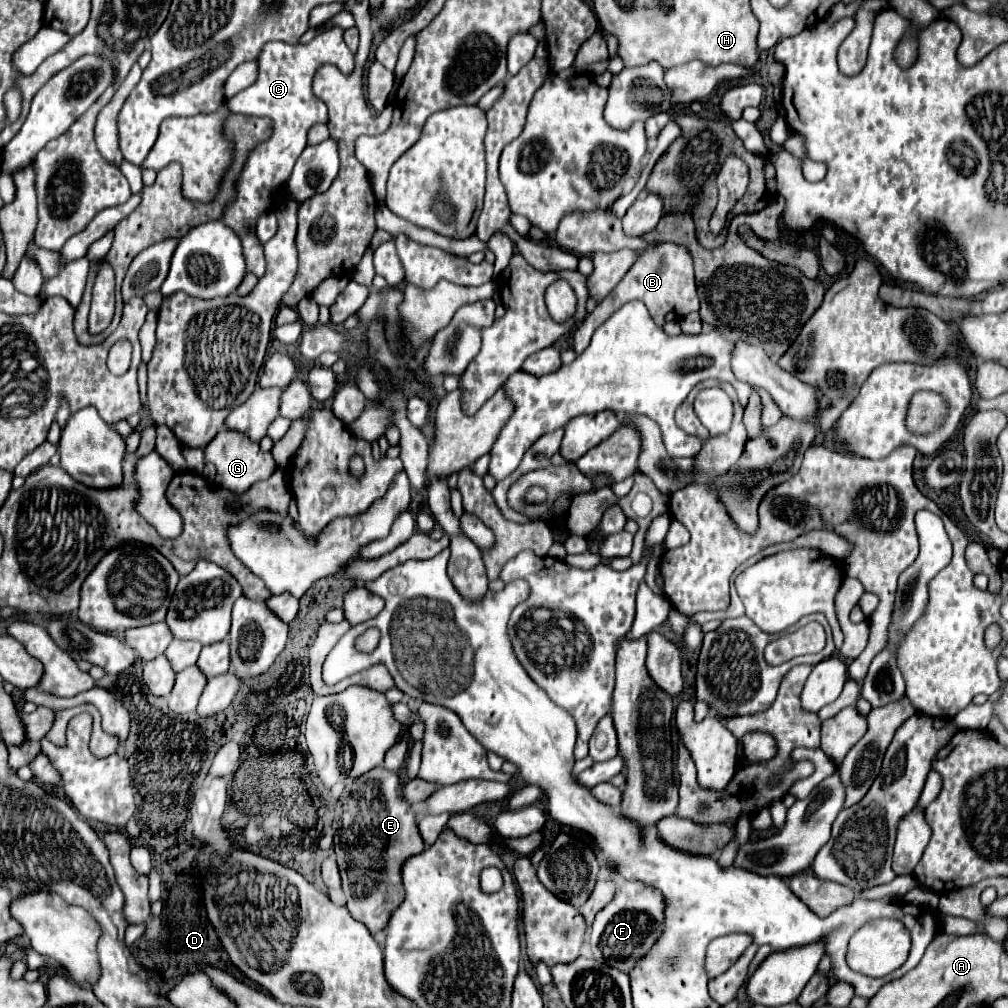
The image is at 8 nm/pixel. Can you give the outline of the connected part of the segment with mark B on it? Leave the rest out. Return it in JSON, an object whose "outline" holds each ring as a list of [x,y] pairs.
{"outline":[[[651,245],[643,257],[639,257],[627,275],[617,283],[617,287],[583,319],[581,327],[573,333],[571,347],[579,355],[587,349],[593,331],[603,325],[617,309],[621,309],[627,301],[641,301],[647,309],[651,319],[661,327],[667,321],[677,321],[679,317],[699,311],[699,299],[695,293],[695,277],[693,277],[693,261],[687,249],[679,249],[679,245]]]}

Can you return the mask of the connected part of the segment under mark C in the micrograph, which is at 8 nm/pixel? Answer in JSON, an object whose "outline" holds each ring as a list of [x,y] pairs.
{"outline":[[[329,27],[323,29],[311,43],[307,45],[287,45],[287,43],[267,43],[263,45],[259,57],[259,75],[257,81],[231,97],[227,101],[229,109],[233,113],[243,113],[251,117],[269,117],[275,125],[275,133],[271,135],[271,141],[265,141],[251,153],[247,159],[247,165],[239,177],[239,193],[235,195],[235,201],[225,209],[223,223],[229,225],[243,241],[243,251],[247,257],[247,271],[255,273],[257,277],[263,277],[265,273],[265,255],[263,255],[263,245],[257,239],[257,235],[251,229],[245,229],[245,223],[255,227],[257,219],[267,213],[275,211],[279,201],[285,201],[285,181],[291,175],[291,169],[299,157],[299,153],[307,145],[307,131],[315,123],[327,123],[327,105],[315,97],[313,93],[313,77],[317,69],[325,63],[336,65],[339,70],[348,75],[353,73],[355,63],[353,63],[353,53],[343,41],[343,29],[339,27]]]}

